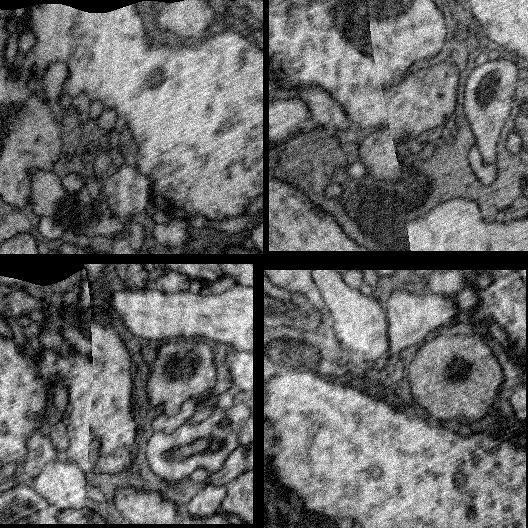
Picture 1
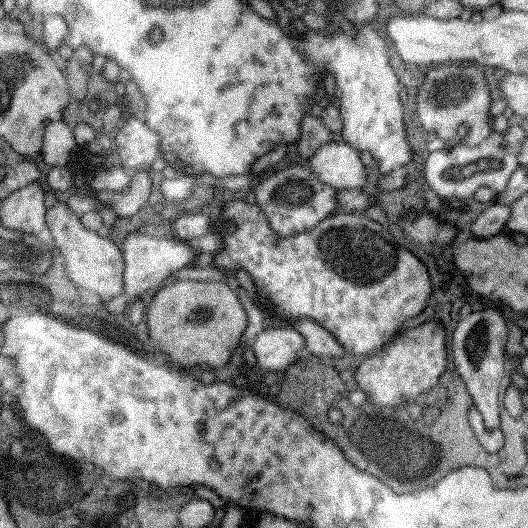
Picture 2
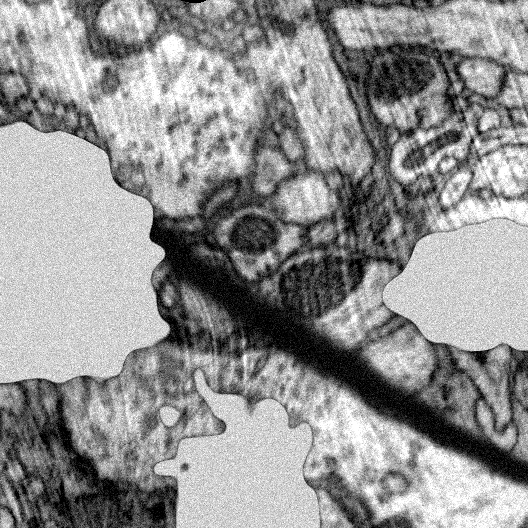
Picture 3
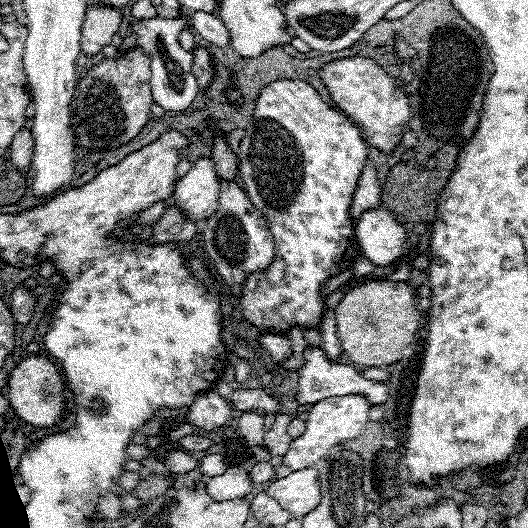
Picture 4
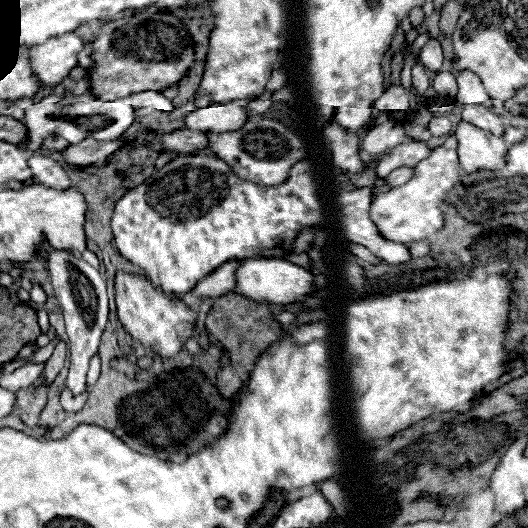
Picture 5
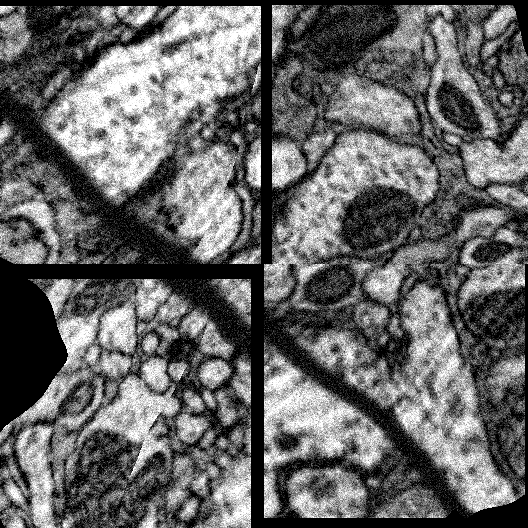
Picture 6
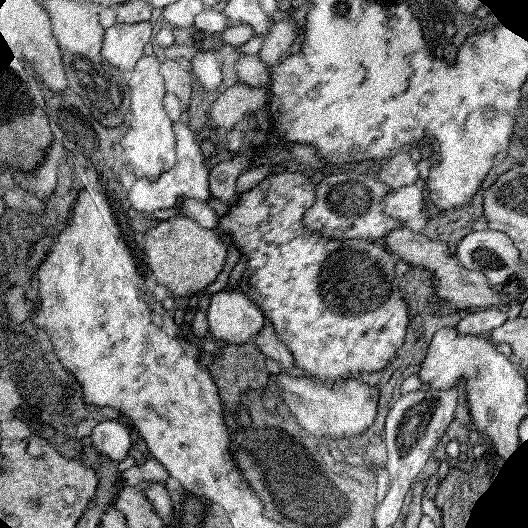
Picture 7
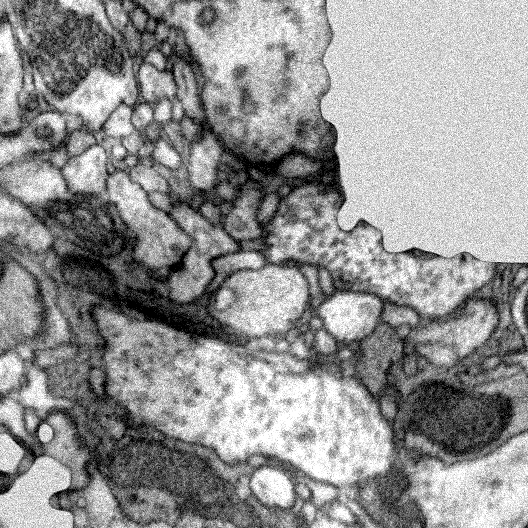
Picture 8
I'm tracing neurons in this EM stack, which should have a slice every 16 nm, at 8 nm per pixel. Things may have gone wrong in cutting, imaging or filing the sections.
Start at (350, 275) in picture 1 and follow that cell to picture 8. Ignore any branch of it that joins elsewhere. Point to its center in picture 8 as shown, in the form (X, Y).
(160, 201)

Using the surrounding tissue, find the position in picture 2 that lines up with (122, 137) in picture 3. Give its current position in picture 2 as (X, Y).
(167, 91)

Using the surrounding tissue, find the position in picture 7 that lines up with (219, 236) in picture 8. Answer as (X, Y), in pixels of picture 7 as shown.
(199, 177)

